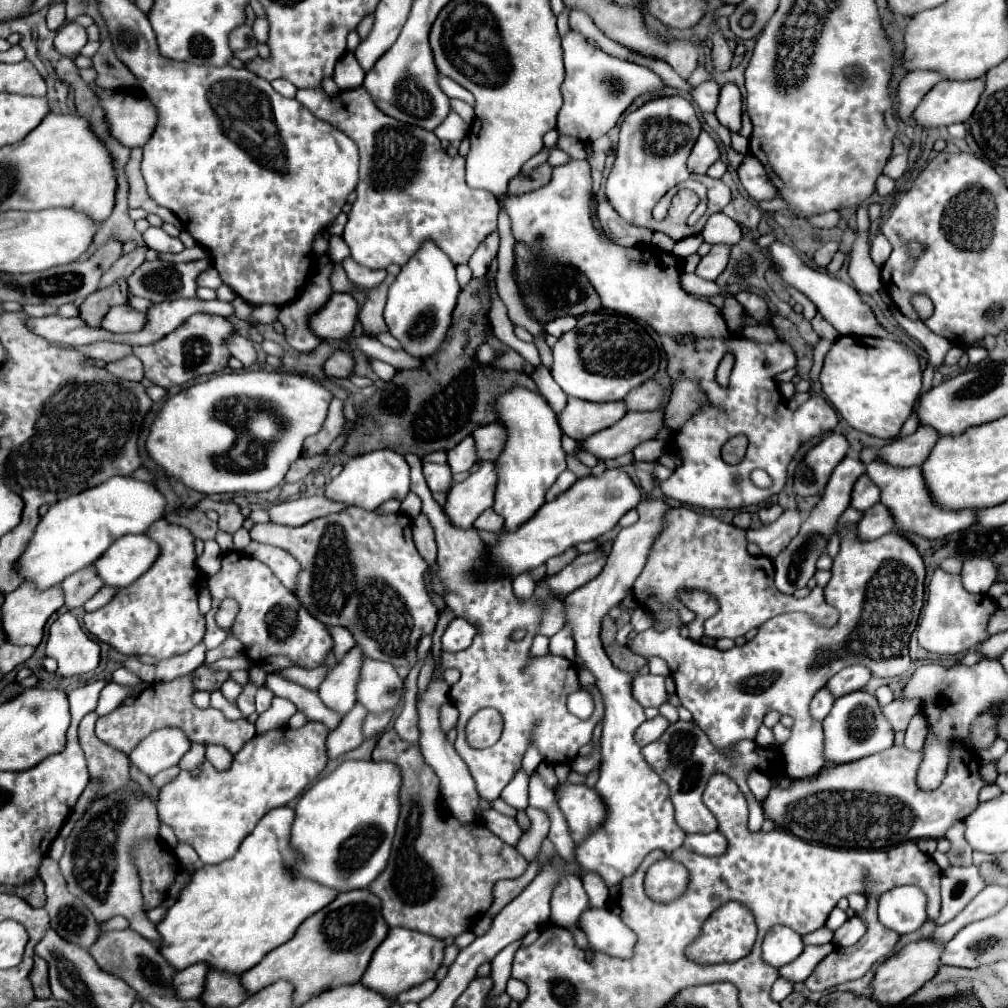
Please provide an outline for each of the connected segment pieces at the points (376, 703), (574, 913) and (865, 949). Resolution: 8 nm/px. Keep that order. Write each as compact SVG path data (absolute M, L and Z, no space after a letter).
M365 658L361 670L361 682L357 686L357 700L367 706L369 712L381 714L393 710L403 698L403 680L397 676L389 662L377 662Z
M571 874L561 878L551 898L551 920L565 928L579 928L579 918L589 908L591 904L583 882Z
M865 894L865 898L867 898L867 906L865 906L865 910L859 914L859 918L865 920L867 932L863 934L863 938L861 938L857 944L853 944L853 946L849 946L849 948L835 948L831 954L827 954L827 956L817 964L817 968L813 970L813 974L805 980L805 984L807 984L807 988L809 988L811 992L829 990L829 988L833 988L833 986L837 986L837 984L843 984L843 982L861 978L861 976L865 976L865 972L871 970L873 964L877 964L879 960L885 960L885 958L893 952L893 948L895 948L895 944L897 944L897 940L899 940L899 934L893 934L893 930L885 928L885 926L877 920L877 898L871 896L871 894Z

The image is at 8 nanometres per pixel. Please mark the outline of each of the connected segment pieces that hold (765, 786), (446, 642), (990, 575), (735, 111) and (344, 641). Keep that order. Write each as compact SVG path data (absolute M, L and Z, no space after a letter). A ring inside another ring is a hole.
M753 774L753 776L749 776L749 788L755 794L757 802L763 802L771 790L771 780L765 774Z
M455 618L449 628L445 630L443 638L441 638L441 644L443 644L443 650L445 652L459 652L459 650L465 650L471 646L471 640L475 636L475 628L463 620L463 618Z
M969 558L963 562L961 570L963 586L975 594L987 594L987 590L997 582L997 566L989 558Z
M723 84L719 92L719 104L715 110L719 122L731 132L739 132L741 128L741 92L735 84Z
M341 626L331 628L331 638L335 642L333 652L335 652L337 660L341 660L341 654L349 652L355 646L355 640L353 640L353 636L351 636L351 632L347 628L341 628Z

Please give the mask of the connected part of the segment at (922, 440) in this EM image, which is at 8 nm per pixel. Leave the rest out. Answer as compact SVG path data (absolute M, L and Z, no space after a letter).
M919 426L911 436L899 438L893 444L879 450L881 458L893 466L909 468L909 466L921 466L927 456L931 454L933 446L939 440L939 432L931 426Z

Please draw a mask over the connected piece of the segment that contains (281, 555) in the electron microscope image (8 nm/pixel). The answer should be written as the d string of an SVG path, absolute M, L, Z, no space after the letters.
M251 540L249 546L245 548L245 554L265 562L273 570L273 574L283 582L283 586L287 590L297 592L297 574L301 570L301 564L289 552L285 552L277 546L269 546L269 544L261 544L261 542Z

